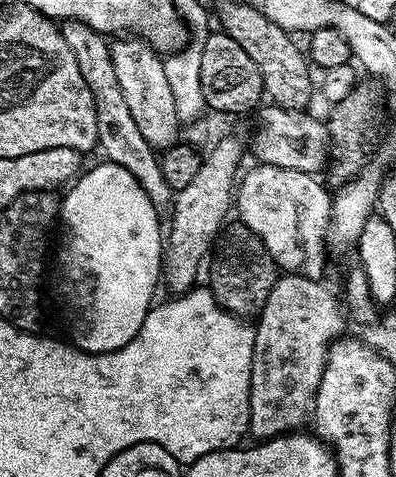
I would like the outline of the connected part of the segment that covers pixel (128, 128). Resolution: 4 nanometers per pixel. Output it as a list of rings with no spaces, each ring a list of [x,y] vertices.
[[[66,19],[60,24],[61,35],[71,45],[71,53],[75,53],[75,61],[79,61],[79,71],[93,94],[97,106],[97,141],[99,151],[104,158],[115,165],[123,165],[127,173],[131,173],[143,185],[147,197],[157,206],[158,212],[170,210],[175,198],[173,188],[163,181],[161,160],[158,152],[139,133],[139,125],[131,118],[131,109],[127,109],[127,101],[123,101],[123,89],[119,89],[119,77],[115,77],[115,65],[111,61],[110,40],[100,31],[91,29],[78,19]]]

